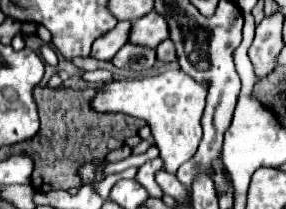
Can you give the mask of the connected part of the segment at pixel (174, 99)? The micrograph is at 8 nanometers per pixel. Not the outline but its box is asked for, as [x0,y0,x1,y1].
[89,70,207,174]

